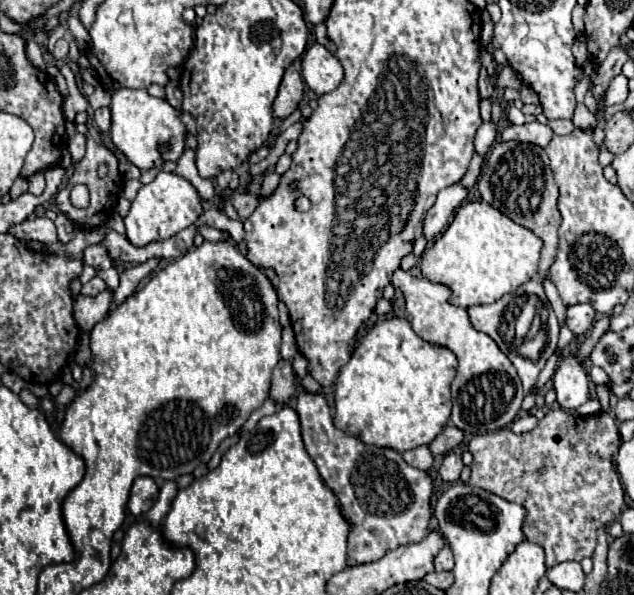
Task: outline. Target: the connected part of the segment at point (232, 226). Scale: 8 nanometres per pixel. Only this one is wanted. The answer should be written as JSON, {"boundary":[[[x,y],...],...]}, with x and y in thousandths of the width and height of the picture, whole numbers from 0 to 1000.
{"boundary":[[[353,361],[353,388],[363,392],[363,398],[379,408],[385,402],[385,385],[382,385],[382,375],[379,371],[363,371],[356,361]]]}

